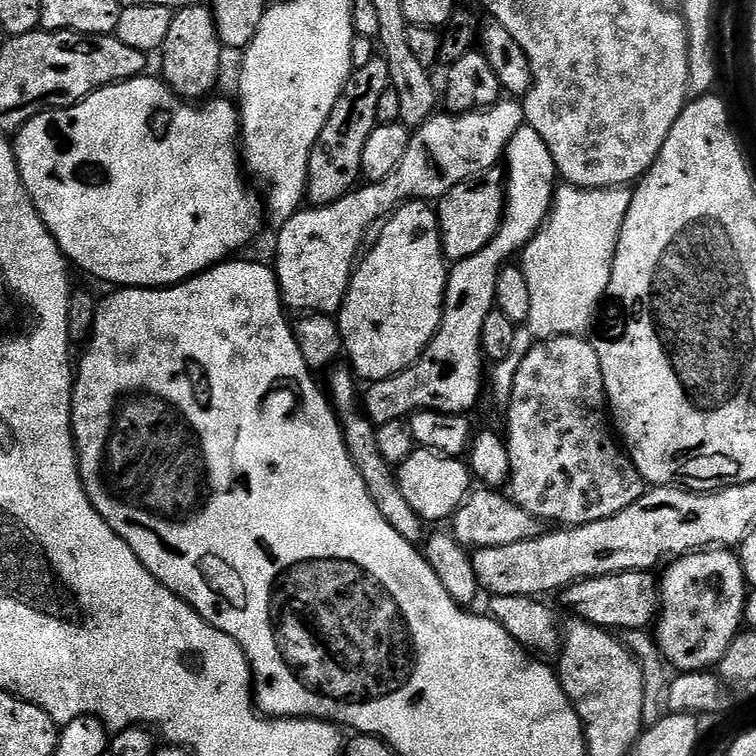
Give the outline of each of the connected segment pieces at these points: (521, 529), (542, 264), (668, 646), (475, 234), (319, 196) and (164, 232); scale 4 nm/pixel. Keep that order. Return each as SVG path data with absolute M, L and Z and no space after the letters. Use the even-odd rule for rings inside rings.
M477 487L450 521L450 531L456 541L469 550L490 546L512 546L514 542L526 542L542 535L542 521L518 506L511 495L494 488Z
M557 187L547 220L537 230L535 238L522 249L522 267L526 283L530 286L530 318L526 328L536 335L537 341L549 340L551 336L578 336L587 333L587 328L589 331L593 327L594 317L608 290L616 243L631 201L632 192L627 187Z
M713 546L686 556L675 557L659 577L660 611L654 621L654 639L660 655L677 673L712 670L730 650L730 642L740 635L745 623L744 608L748 604L750 585L744 576L739 555L724 546Z
M503 167L487 168L466 182L454 186L438 201L440 237L444 258L449 262L465 260L485 248L496 236L504 219L506 172Z
M383 55L372 57L366 66L355 69L349 76L338 102L334 102L334 110L330 110L330 118L326 118L326 126L322 126L322 134L318 134L318 142L310 150L308 163L308 190L306 200L309 205L333 204L346 193L353 191L362 180L362 150L366 150L366 142L376 129L378 118L378 101L390 86L390 66Z
M152 74L135 76L121 84L107 84L97 92L91 92L77 104L69 108L50 108L41 110L34 118L30 118L14 134L14 151L16 165L20 171L22 182L42 218L42 222L50 230L52 237L58 242L65 257L73 265L76 264L84 272L105 280L112 286L126 288L167 288L174 284L182 284L190 277L213 268L215 264L223 264L233 254L240 254L244 247L255 238L266 224L266 204L254 193L248 192L248 184L244 181L245 169L242 167L242 156L238 151L238 141L242 136L240 126L240 109L228 100L208 98L200 103L185 102L177 96L163 79L152 77Z

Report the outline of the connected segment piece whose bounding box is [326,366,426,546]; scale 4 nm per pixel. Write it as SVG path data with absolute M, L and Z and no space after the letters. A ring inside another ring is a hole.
M333 367L327 373L329 376L326 392L332 401L332 407L336 410L336 415L340 418L346 450L350 454L358 474L362 474L362 482L366 482L366 490L370 490L370 498L374 498L374 506L378 506L378 514L382 514L382 518L386 518L386 522L390 522L390 526L394 526L394 530L398 530L398 534L402 534L402 538L406 538L406 542L417 546L423 545L426 540L426 531L424 532L426 522L402 495L402 486L398 486L394 465L386 462L386 458L382 458L382 450L378 448L377 425L371 424L364 417L366 412L362 407L362 392L361 389L356 389L357 377L351 367L340 367Z

